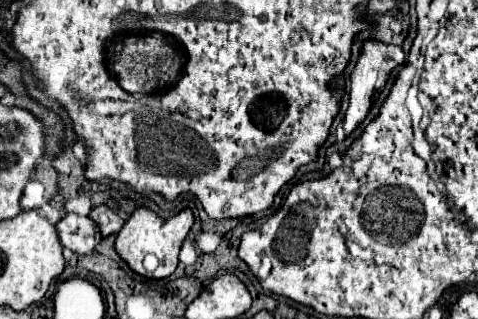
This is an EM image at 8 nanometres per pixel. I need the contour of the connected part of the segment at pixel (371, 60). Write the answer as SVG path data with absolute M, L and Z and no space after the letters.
M376 39L364 41L364 45L360 49L358 63L356 63L356 67L354 67L352 75L350 75L350 101L348 101L348 111L346 111L346 117L344 117L344 131L346 131L346 135L350 135L360 121L364 121L364 117L366 117L372 101L384 89L388 75L400 63L404 63L404 51L402 51L402 47L388 45L388 43L382 43L382 41L376 41Z

